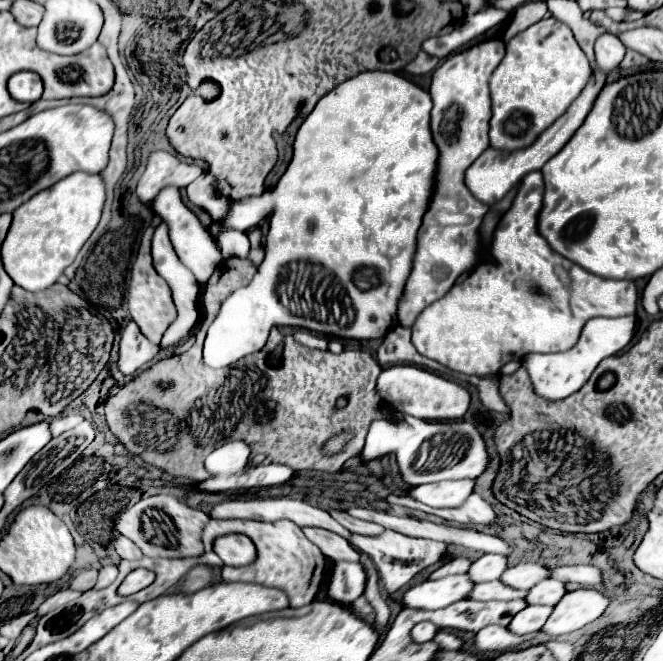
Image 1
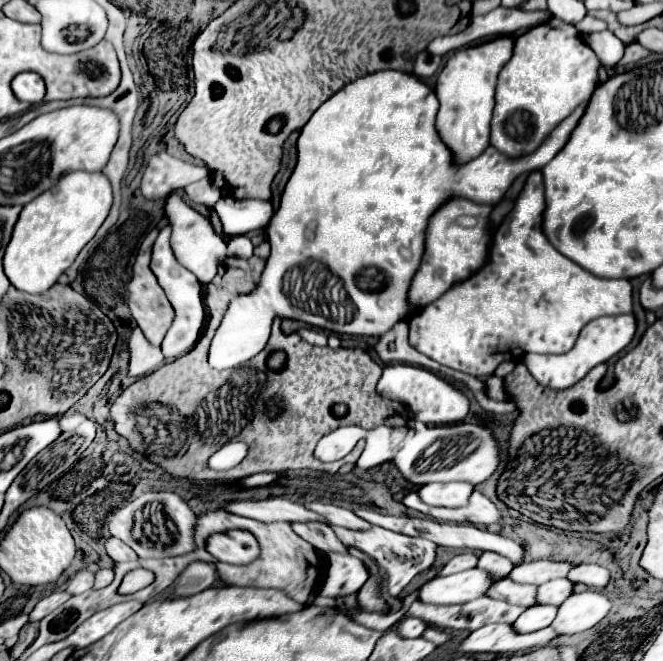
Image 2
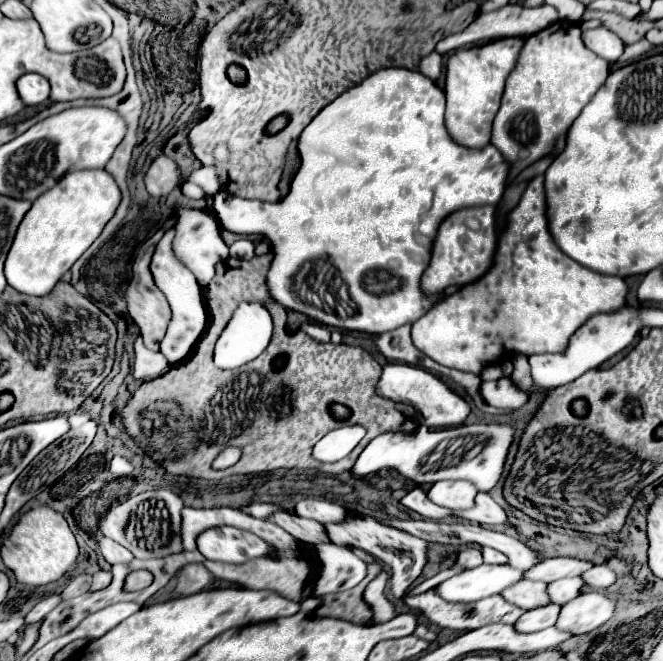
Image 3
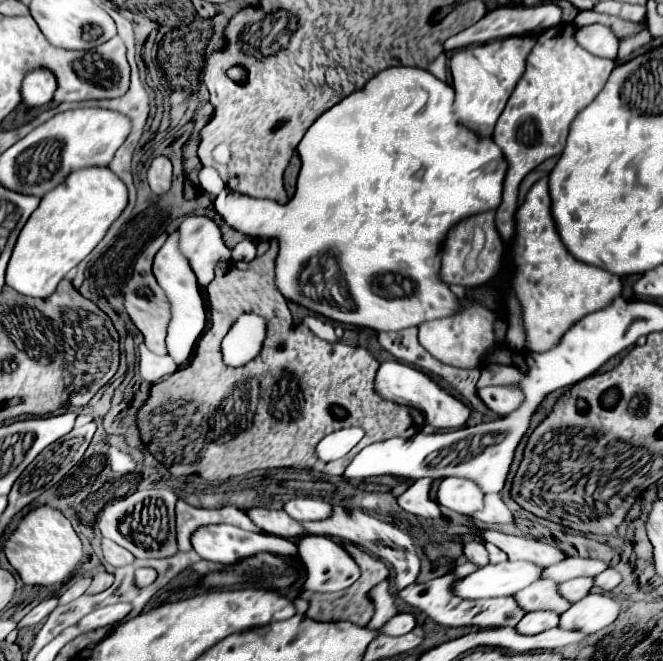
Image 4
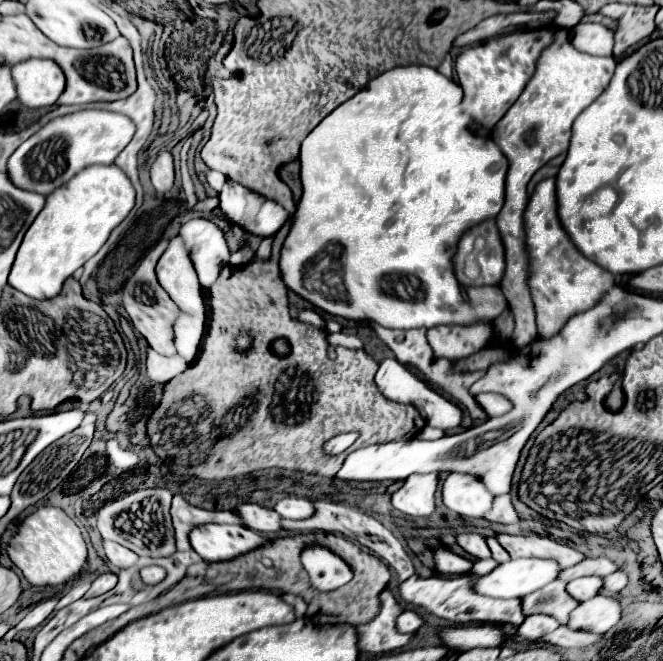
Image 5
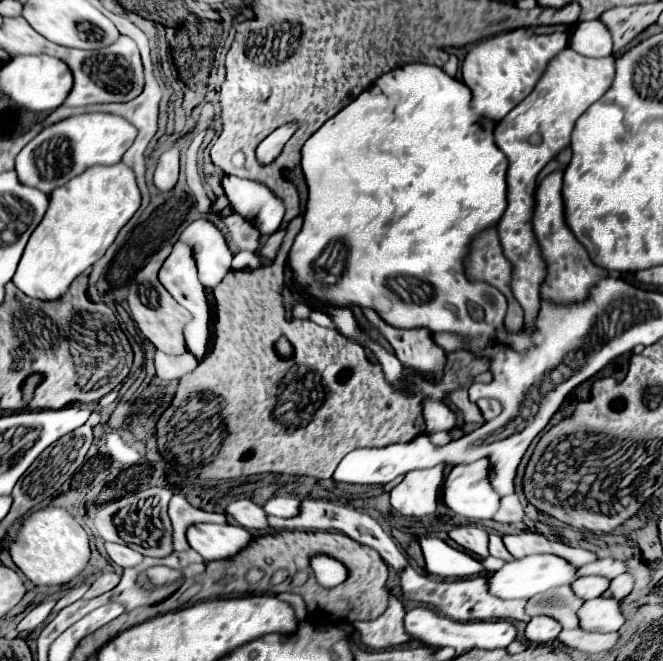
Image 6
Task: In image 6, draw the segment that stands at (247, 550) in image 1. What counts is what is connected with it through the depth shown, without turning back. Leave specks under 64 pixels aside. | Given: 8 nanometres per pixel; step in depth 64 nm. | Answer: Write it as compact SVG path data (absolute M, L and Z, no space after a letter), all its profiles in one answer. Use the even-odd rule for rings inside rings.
M194 524L186 536L188 544L206 562L232 558L252 540L252 532L234 524Z

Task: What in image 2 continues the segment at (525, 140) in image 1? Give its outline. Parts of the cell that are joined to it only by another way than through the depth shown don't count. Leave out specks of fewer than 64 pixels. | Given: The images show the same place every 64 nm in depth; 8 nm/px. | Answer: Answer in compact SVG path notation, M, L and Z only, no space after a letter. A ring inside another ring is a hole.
M558 18L518 36L514 56L498 76L490 144L508 158L536 152L562 120L590 100L600 84L600 68L598 56L580 38L576 26Z

